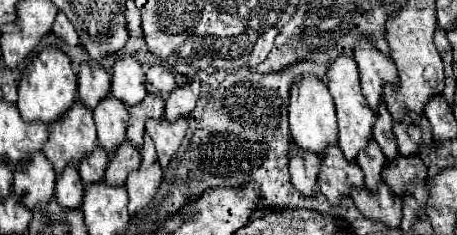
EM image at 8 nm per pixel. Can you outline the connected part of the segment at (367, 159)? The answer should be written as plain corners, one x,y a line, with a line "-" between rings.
371,141
371,143
367,145
367,149
363,149
363,151
359,153
357,163
359,163
359,167
361,167
363,173
365,173
365,185
367,185
367,189
373,191
373,193
377,193
377,185
383,181
381,171
385,169
387,159
385,159
385,155
381,153
381,149
377,147
375,141

